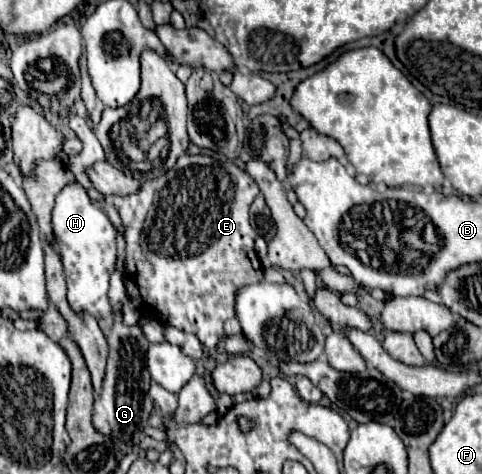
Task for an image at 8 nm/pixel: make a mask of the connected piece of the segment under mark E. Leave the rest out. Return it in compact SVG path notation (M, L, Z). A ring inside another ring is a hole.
M184 153L168 173L164 173L158 179L146 181L136 193L128 195L128 197L124 197L124 195L104 195L106 203L110 203L120 213L120 219L122 219L122 225L124 225L124 241L126 241L124 283L126 283L126 291L128 291L128 297L132 299L132 303L138 309L146 309L146 317L150 317L150 319L156 319L156 321L160 321L164 325L172 325L176 329L194 333L200 339L200 343L206 349L212 351L216 347L216 343L226 335L224 333L224 321L232 319L236 315L236 289L242 289L244 285L252 285L252 283L260 283L262 281L262 263L260 263L258 255L254 253L256 233L254 233L254 229L248 223L248 207L252 205L256 195L258 195L256 181L246 171L238 169L232 161L228 161L224 165L224 163L216 161L214 157L188 155L188 153Z

